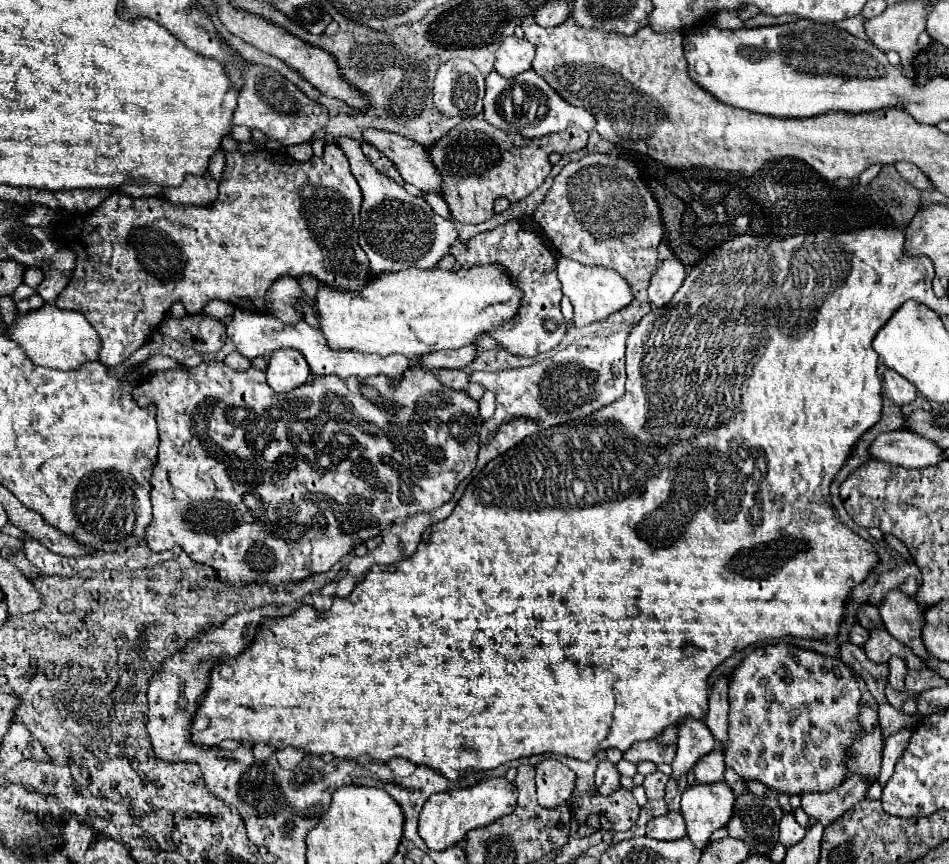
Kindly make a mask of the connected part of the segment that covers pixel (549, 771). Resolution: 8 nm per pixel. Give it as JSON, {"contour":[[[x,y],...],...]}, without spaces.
{"contour":[[[546,758],[546,760],[540,760],[536,764],[536,786],[538,786],[538,804],[544,806],[544,808],[556,808],[558,804],[566,804],[568,796],[572,794],[574,790],[574,782],[576,782],[576,776],[570,768],[566,768],[562,762],[554,760],[554,758]]]}

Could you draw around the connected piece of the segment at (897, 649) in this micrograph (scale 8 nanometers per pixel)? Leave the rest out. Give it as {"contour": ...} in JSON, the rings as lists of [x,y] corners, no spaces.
{"contour":[[[876,628],[870,632],[868,642],[864,644],[864,652],[866,652],[868,660],[874,664],[884,664],[884,662],[888,662],[890,656],[900,656],[906,660],[910,670],[926,670],[928,668],[928,664],[924,664],[924,660],[914,656],[886,628]]]}

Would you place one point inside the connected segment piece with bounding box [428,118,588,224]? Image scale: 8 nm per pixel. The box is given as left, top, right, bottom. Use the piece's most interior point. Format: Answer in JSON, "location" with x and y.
{"location":[478,163]}

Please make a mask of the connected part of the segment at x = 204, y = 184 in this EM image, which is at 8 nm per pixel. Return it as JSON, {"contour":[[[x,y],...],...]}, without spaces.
{"contour":[[[186,176],[184,184],[178,188],[164,188],[162,198],[168,198],[172,204],[194,204],[204,206],[212,204],[218,196],[218,182],[208,176]]]}

